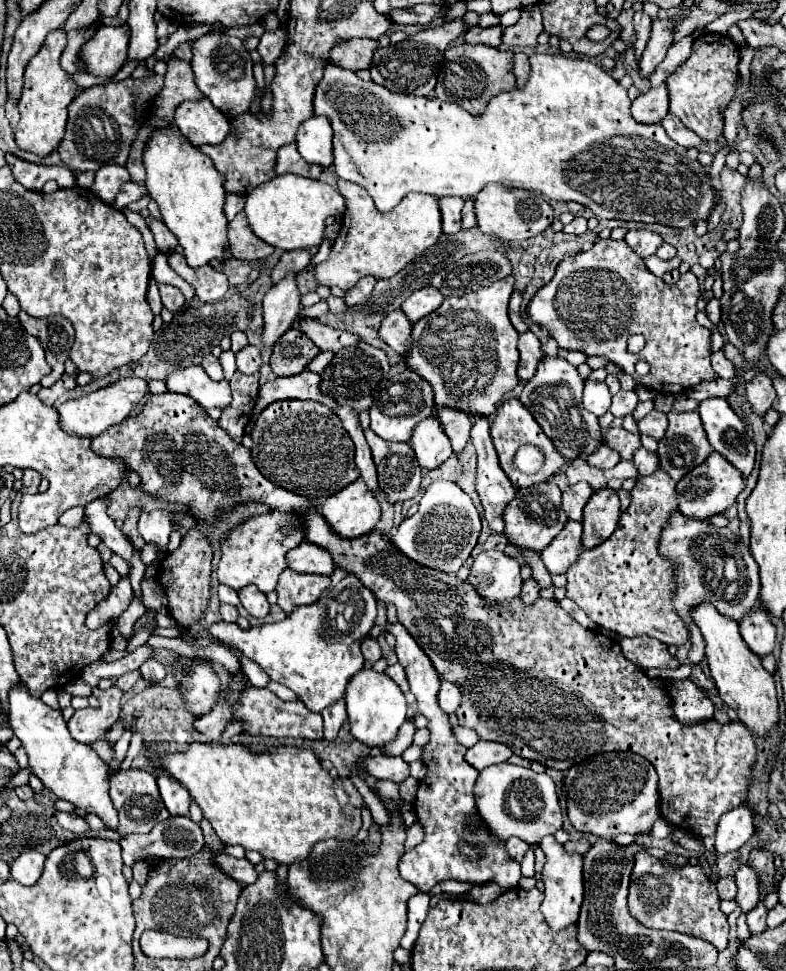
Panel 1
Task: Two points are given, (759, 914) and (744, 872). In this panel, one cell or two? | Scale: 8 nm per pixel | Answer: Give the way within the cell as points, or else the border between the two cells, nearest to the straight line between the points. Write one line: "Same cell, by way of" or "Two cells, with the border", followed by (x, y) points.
Two cells, with the border (747, 914), (751, 913), (751, 910), (754, 910), (758, 906), (761, 890)

